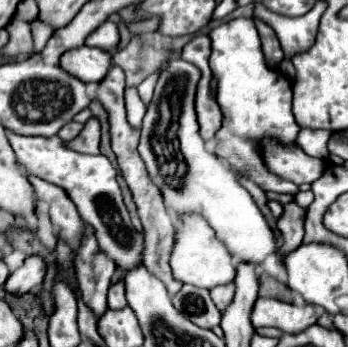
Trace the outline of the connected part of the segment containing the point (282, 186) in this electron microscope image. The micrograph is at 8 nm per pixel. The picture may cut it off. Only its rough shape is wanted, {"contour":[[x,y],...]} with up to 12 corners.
{"contour":[[253,19],[210,32],[224,114],[216,156],[264,192],[298,186],[260,146],[296,144],[292,80],[268,68]]}

